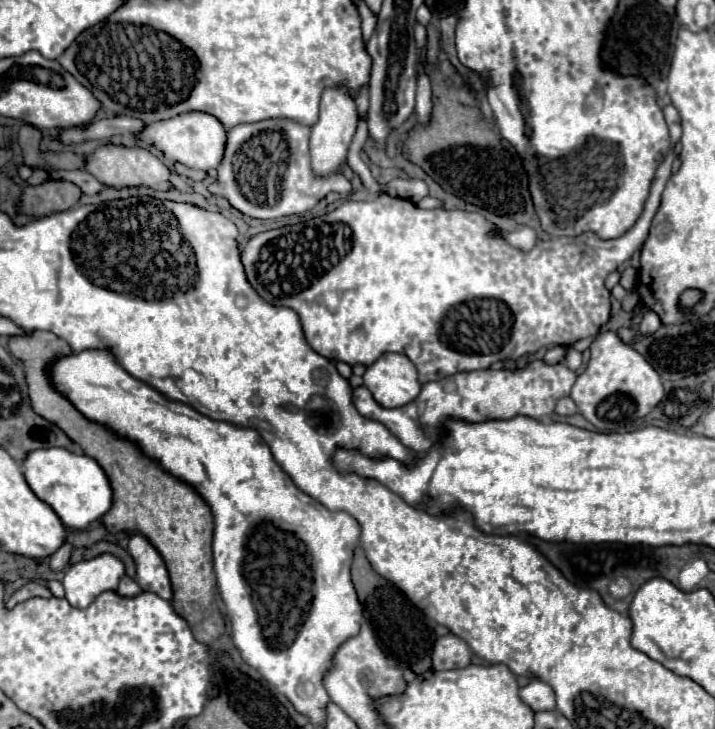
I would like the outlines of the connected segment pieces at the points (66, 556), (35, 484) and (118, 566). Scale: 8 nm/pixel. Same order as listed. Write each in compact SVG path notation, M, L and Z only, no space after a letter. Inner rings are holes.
M69 542L64 544L62 549L58 549L52 557L50 557L50 569L52 571L66 571L70 567L70 557L73 546Z
M60 447L32 451L24 461L24 477L38 499L48 503L64 521L64 525L72 529L86 529L90 523L104 517L114 503L114 493L106 473L92 457L82 453Z
M100 555L96 559L90 559L90 561L80 561L76 565L72 565L64 579L62 579L62 585L64 585L64 591L66 591L66 601L72 605L72 607L78 607L78 609L86 609L102 591L116 591L118 587L118 581L122 579L124 575L124 565L118 557L114 555Z

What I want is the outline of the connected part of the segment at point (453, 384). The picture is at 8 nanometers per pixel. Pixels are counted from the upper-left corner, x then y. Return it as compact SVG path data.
M532 361L528 367L518 371L482 369L430 381L422 385L422 391L414 401L394 409L378 405L364 385L352 389L352 403L362 417L382 423L394 437L402 441L402 445L414 449L426 447L426 443L430 443L430 435L434 435L434 439L442 435L444 427L438 427L438 419L442 419L442 415L458 415L458 419L510 419L510 415L530 415L534 419L550 417L556 401L570 395L576 377L578 375L564 363L546 365L544 361Z

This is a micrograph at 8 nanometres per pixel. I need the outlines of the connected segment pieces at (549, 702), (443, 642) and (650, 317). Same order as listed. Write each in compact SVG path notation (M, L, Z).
M534 679L528 685L520 689L520 699L532 709L532 711L550 711L554 709L554 691L550 691L550 685Z
M456 635L440 637L432 651L432 669L458 669L470 665L470 647Z
M648 311L644 313L642 317L642 323L640 323L640 331L644 335L654 335L654 331L660 327L660 317L654 313L654 311Z

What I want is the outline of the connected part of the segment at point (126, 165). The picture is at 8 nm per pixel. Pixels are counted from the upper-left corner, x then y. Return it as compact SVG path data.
M100 145L90 155L86 155L86 167L88 173L92 173L98 181L110 185L110 187L154 187L154 189L168 189L170 187L170 171L168 167L158 161L150 151L142 147L122 147L122 145Z

